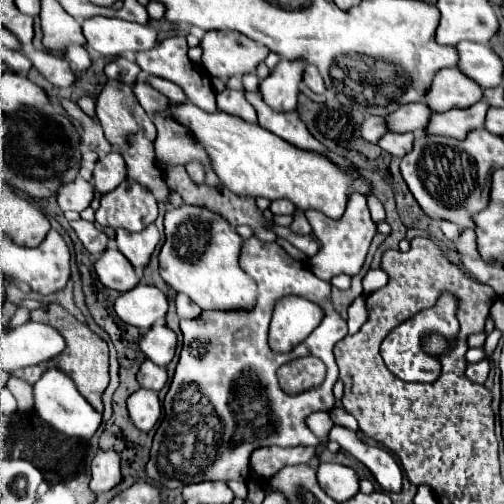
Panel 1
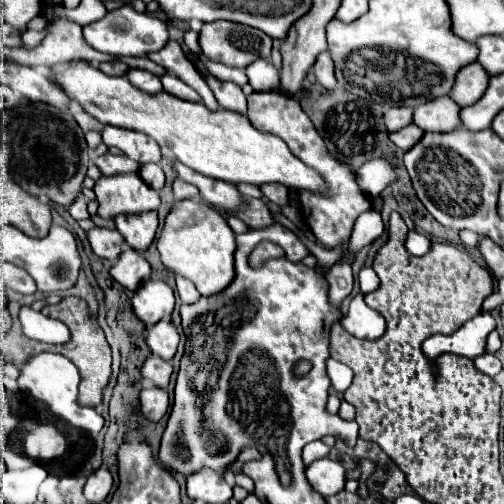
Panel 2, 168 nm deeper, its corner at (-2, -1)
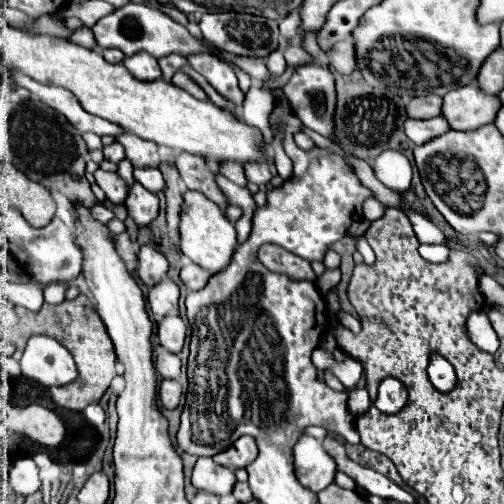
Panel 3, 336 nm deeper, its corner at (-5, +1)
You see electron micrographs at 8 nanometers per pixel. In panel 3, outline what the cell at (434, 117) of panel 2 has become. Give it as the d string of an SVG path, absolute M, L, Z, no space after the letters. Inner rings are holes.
M476 84L452 90L442 98L442 118L446 118L452 130L476 130L490 124L498 108L494 96L482 94Z

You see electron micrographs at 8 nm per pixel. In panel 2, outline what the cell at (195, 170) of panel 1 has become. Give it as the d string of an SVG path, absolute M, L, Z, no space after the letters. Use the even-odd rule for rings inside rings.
M175 179L173 183L173 193L177 200L183 200L183 198L195 198L197 194L199 194L199 190L197 187L193 186L193 184L187 184L187 182L183 182L183 180Z

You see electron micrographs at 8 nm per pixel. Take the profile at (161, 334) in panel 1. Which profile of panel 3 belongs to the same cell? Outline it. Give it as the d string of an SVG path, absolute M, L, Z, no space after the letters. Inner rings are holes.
M166 316L158 324L158 338L160 338L160 344L168 352L178 354L184 346L184 338L186 338L186 326L180 320L180 316Z

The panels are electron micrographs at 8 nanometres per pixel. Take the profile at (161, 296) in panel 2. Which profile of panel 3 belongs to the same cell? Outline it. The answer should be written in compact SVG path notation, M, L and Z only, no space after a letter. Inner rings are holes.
M170 278L160 280L160 282L158 282L156 286L152 286L150 292L148 292L148 304L150 304L150 310L152 310L152 318L154 318L156 322L160 322L164 316L176 310L178 313L179 298L180 290L178 290L178 286L176 286Z

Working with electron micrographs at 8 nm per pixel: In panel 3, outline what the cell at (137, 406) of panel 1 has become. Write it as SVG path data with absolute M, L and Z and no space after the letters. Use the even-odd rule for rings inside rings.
M162 380L160 386L158 386L158 398L160 398L160 404L168 410L174 410L178 404L180 404L180 398L182 398L182 388L176 380Z

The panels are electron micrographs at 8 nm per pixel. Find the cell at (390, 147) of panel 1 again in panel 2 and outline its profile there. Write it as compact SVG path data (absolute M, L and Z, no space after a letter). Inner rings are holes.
M409 124L407 128L401 128L399 132L391 132L389 138L395 142L395 146L403 148L403 150L409 150L411 146L415 146L421 138L423 138L423 130L419 130L419 126L415 124Z

